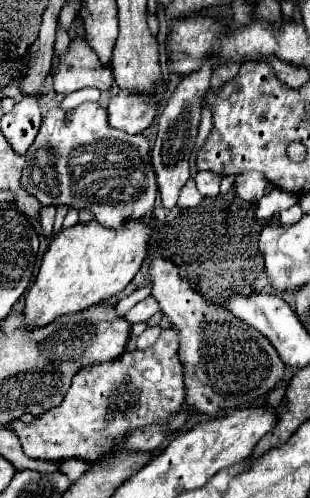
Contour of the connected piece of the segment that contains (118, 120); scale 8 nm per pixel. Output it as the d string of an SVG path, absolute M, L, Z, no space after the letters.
M164 79L154 83L150 91L120 91L108 105L108 123L130 135L142 133L162 109L166 93L168 85Z

